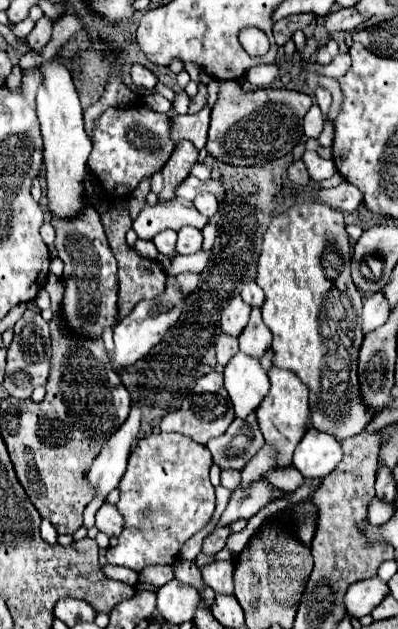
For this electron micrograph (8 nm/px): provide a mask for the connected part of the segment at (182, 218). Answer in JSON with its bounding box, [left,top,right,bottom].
[132,199,207,239]

